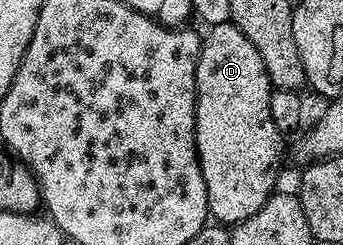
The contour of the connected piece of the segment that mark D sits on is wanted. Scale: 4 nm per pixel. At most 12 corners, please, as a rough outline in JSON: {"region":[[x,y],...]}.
{"region":[[232,23],[202,37],[198,162],[209,216],[256,215],[284,135],[260,51]]}

